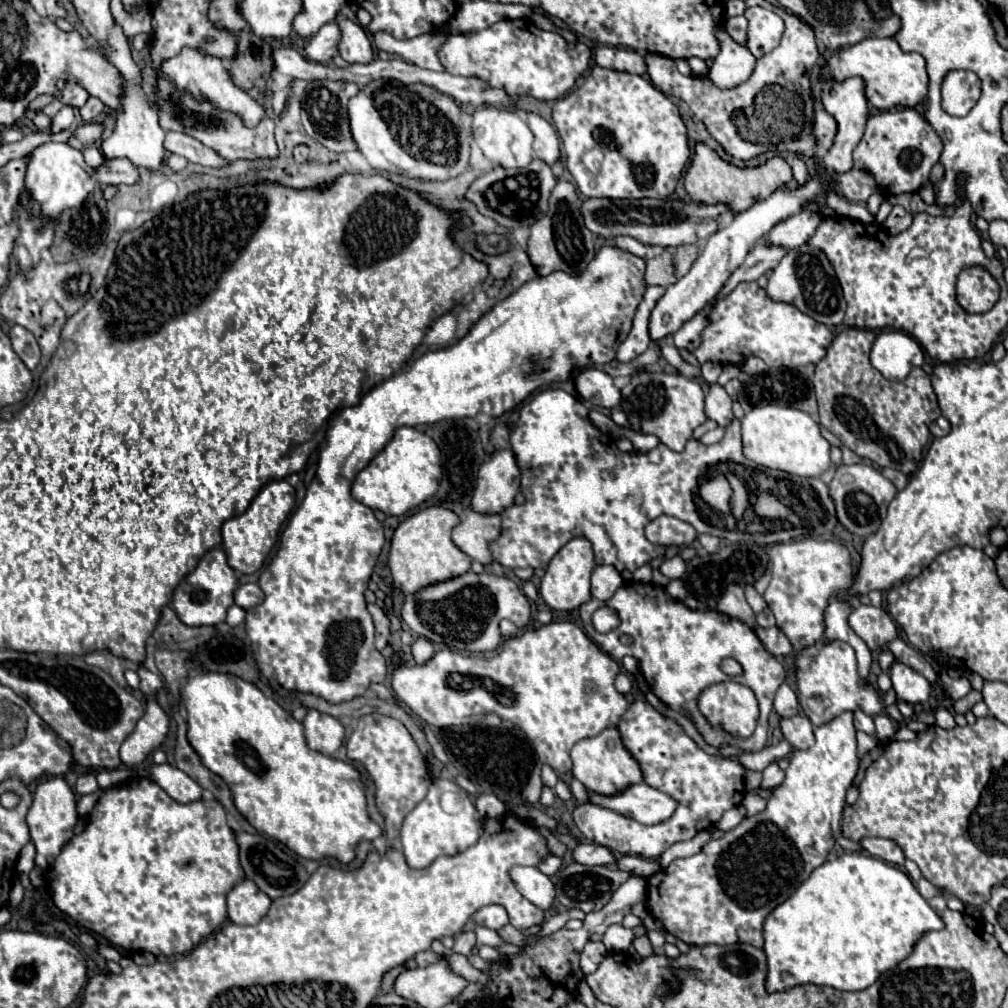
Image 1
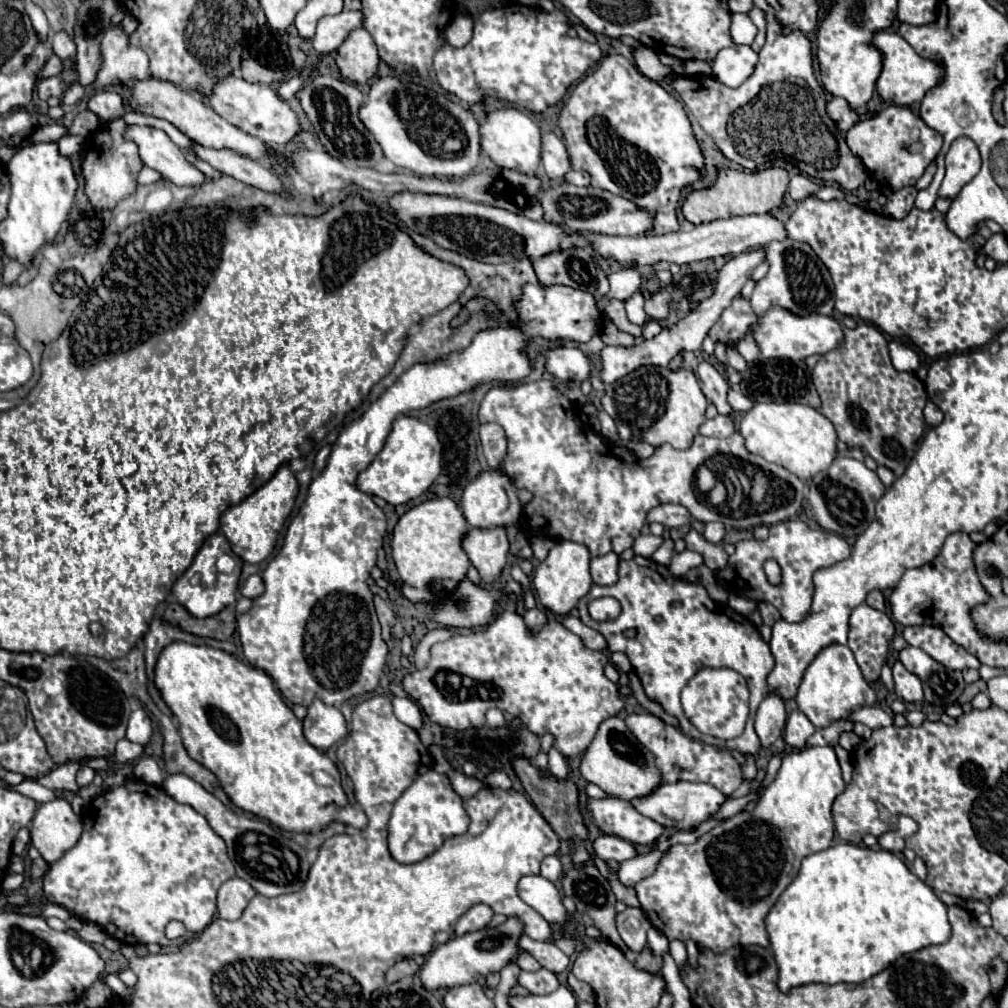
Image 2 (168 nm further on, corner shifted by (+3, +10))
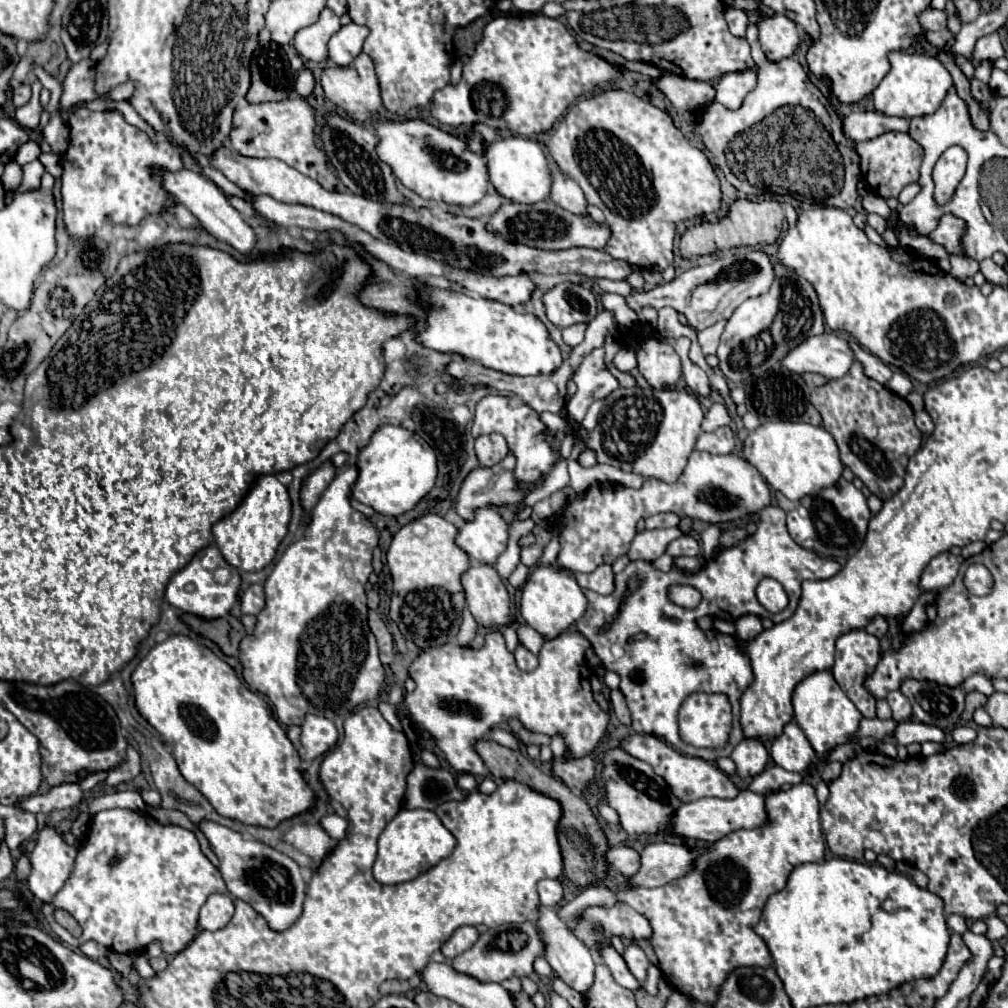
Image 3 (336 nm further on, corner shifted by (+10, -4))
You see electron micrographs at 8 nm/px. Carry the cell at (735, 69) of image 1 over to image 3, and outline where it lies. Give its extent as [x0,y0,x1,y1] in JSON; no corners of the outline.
[714,69,756,109]

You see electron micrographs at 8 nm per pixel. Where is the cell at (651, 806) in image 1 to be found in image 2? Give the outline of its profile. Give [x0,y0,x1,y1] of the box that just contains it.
[631,781,727,831]

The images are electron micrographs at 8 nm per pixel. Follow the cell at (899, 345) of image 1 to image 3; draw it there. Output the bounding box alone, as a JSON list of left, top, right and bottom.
[888,371,912,397]

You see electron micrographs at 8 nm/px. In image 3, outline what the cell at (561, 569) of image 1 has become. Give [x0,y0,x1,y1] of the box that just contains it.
[520,565,586,639]

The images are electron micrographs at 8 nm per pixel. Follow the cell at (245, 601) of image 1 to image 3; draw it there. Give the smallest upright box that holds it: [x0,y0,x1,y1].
[242,583,264,615]

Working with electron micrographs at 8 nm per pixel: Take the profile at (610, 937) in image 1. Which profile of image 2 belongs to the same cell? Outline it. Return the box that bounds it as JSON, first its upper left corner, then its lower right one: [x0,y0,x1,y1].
[617,909,651,953]

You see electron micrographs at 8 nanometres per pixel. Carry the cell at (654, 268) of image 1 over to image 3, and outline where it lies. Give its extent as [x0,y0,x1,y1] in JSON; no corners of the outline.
[562,323,588,347]

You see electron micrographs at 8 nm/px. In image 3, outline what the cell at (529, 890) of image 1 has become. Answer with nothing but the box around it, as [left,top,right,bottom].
[534,905,594,993]

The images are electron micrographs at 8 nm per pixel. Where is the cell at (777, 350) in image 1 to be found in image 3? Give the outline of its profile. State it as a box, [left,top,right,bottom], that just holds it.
[782,333,854,379]

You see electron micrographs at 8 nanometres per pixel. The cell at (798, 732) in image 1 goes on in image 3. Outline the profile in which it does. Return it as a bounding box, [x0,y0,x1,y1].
[770,721,814,773]

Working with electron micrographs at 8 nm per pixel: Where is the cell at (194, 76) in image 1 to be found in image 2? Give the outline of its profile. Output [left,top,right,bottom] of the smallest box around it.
[209,75,301,147]

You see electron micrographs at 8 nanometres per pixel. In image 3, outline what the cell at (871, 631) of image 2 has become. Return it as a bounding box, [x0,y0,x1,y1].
[832,629,880,717]

